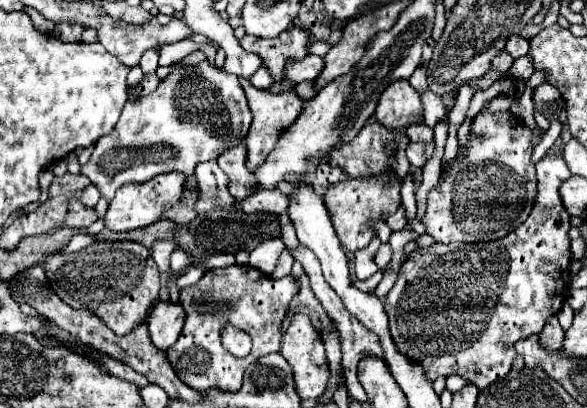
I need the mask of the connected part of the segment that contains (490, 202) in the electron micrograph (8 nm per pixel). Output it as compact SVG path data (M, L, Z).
M483 109L473 121L471 121L471 131L469 131L469 143L467 143L467 149L465 151L457 151L457 157L451 161L451 165L447 165L447 171L439 177L439 183L429 191L427 195L427 205L425 205L425 215L423 215L423 225L427 229L427 233L439 241L439 243L453 243L453 241L491 241L491 239L501 239L505 237L509 231L517 229L525 219L527 215L531 213L533 209L533 201L537 197L537 175L535 175L535 163L531 161L531 155L533 155L533 139L541 139L543 137L543 131L539 127L531 129L527 127L523 121L517 121L515 115L511 111L499 111L499 113L491 113L487 109Z

